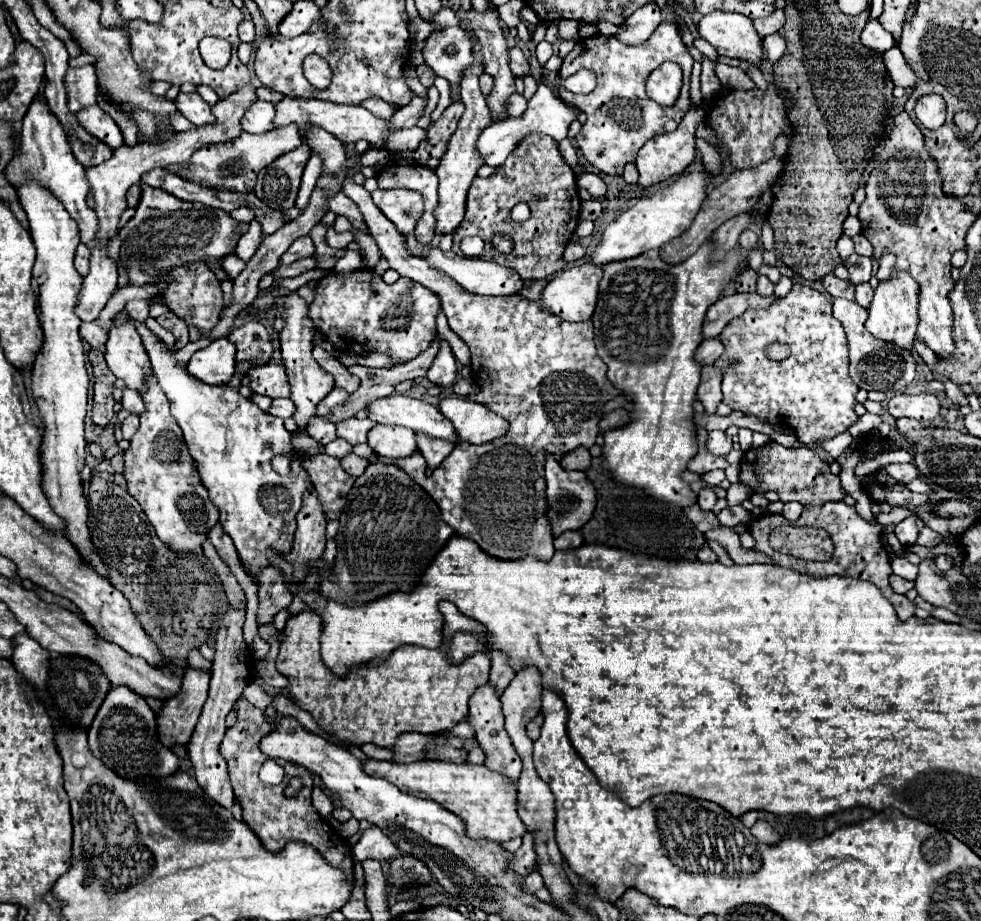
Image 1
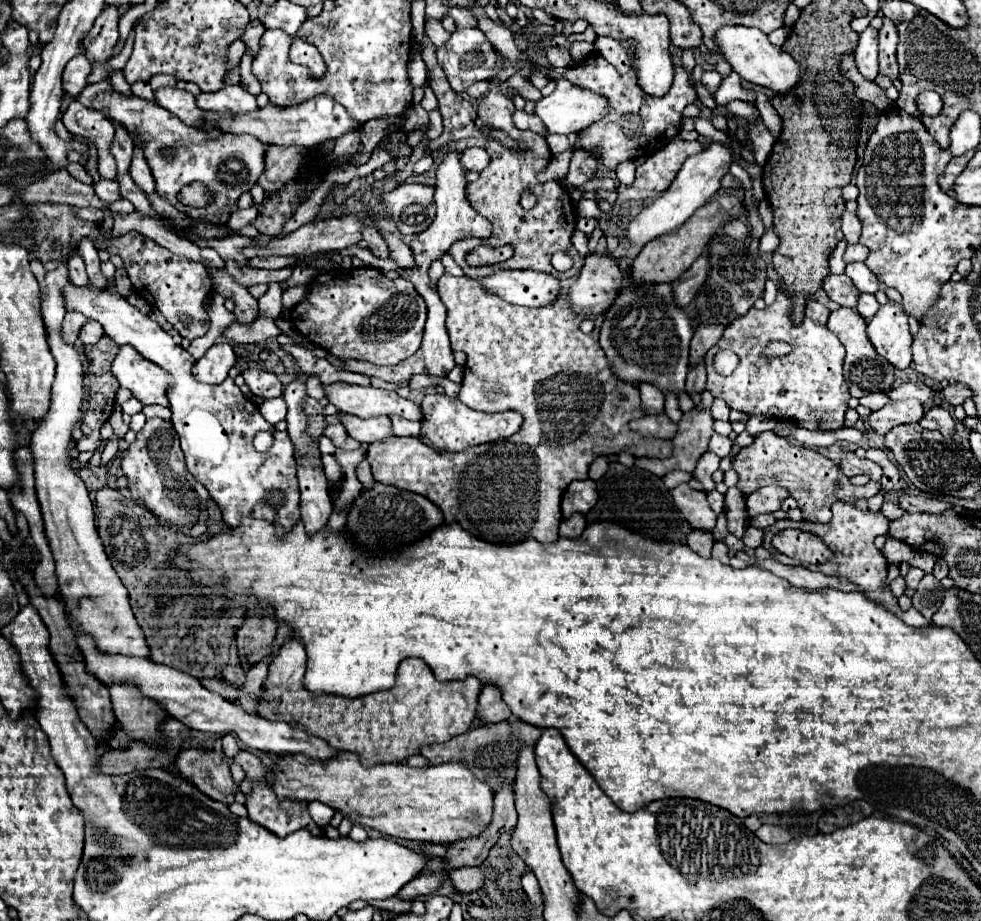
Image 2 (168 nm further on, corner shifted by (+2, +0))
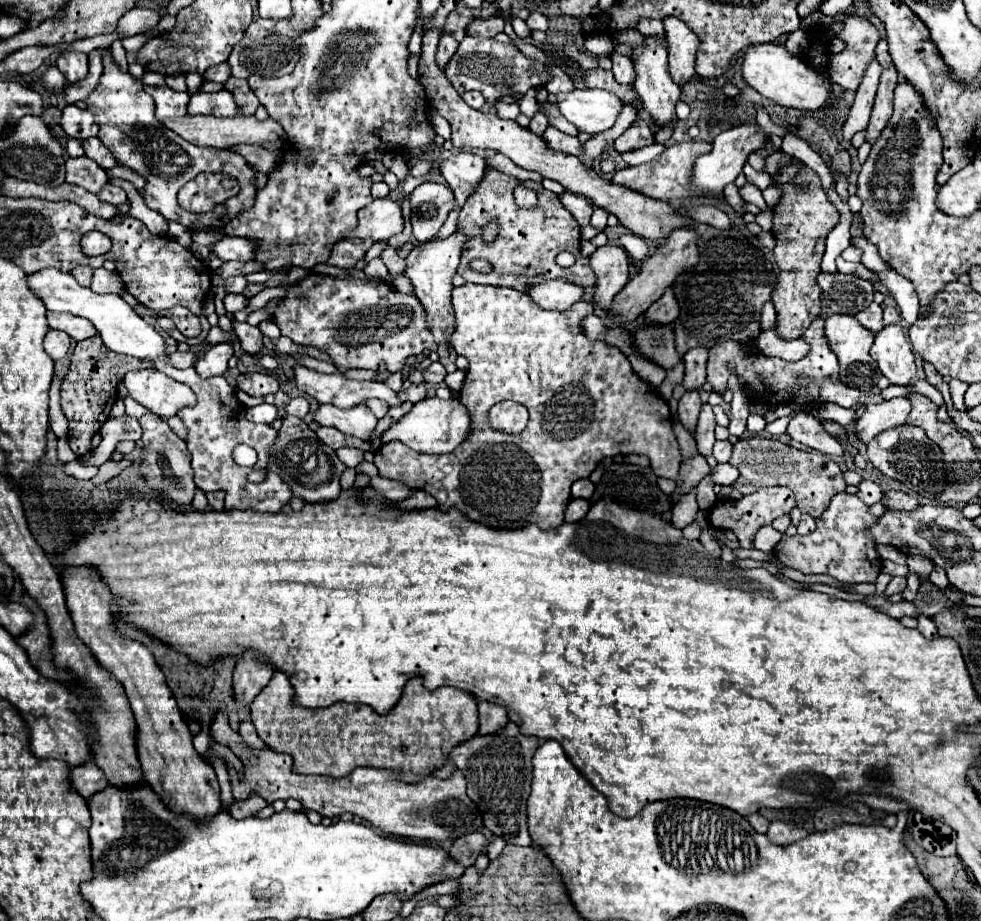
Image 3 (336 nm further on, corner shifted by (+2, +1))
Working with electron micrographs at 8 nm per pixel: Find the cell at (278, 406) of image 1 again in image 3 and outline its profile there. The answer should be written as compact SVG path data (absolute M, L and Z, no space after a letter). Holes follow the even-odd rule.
M260 403L256 407L246 409L246 419L254 421L254 423L272 423L276 419L276 415L278 415L278 409L268 403Z

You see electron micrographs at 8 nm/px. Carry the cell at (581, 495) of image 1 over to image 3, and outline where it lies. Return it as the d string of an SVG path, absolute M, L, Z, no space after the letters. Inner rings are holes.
M580 479L572 485L572 497L582 497L582 499L590 499L594 493L594 485L590 479Z

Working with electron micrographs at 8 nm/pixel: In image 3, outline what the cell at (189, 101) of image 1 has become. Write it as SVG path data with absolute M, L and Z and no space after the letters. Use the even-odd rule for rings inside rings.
M144 85L146 93L150 93L154 97L156 103L156 117L164 119L164 117L184 117L186 115L186 105L190 95L188 93L178 93L172 91L168 85L160 85L160 87L150 87Z

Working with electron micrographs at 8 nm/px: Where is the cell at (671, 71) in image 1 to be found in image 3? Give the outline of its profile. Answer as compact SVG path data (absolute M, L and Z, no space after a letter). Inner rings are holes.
M646 37L646 43L642 47L634 49L632 61L634 61L634 67L636 67L636 75L638 75L636 81L634 81L634 89L640 95L644 109L652 117L652 123L658 125L658 127L670 127L678 119L674 105L678 103L682 89L672 81L672 77L668 73L668 51L664 49L664 45L660 41Z

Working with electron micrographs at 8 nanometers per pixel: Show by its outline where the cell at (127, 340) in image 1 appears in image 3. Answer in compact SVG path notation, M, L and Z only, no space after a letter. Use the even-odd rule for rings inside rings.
M140 369L126 373L124 383L130 397L144 405L148 411L162 419L174 417L182 407L192 407L196 403L194 391L184 383L170 379L168 375L152 369Z

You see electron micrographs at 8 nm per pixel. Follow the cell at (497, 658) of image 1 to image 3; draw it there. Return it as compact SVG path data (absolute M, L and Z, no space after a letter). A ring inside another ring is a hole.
M480 703L478 717L480 717L480 729L478 729L480 735L490 735L508 723L504 707L492 705L492 703Z

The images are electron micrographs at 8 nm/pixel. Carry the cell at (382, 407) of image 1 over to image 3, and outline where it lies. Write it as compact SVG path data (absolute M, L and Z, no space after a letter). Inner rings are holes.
M294 365L294 381L302 393L314 397L318 403L334 403L336 407L342 407L342 409L350 409L374 397L386 401L390 407L396 407L402 403L398 395L384 383L354 381L344 377L342 373L326 375L326 373L312 371L304 365Z

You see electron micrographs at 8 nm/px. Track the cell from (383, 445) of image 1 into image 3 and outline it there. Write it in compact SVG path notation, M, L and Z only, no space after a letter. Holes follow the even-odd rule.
M320 405L318 411L314 413L314 421L318 425L328 425L336 427L346 435L354 435L360 439L368 439L370 433L374 431L378 419L366 405L350 407L350 409L338 409L334 405Z

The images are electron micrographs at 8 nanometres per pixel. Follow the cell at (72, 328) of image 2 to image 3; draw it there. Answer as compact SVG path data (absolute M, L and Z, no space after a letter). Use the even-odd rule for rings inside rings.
M50 329L46 333L46 339L44 339L44 349L46 353L58 361L58 359L64 359L66 353L68 353L68 347L70 347L70 335L64 333L64 331L54 331Z

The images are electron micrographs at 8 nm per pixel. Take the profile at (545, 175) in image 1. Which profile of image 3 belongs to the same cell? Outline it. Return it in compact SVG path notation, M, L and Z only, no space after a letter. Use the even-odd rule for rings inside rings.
M486 169L484 179L480 181L478 189L468 197L464 203L460 215L458 215L458 233L466 235L468 241L462 245L462 259L458 265L458 273L470 281L470 283L480 283L480 285L494 285L494 287L510 287L516 291L526 293L534 281L528 281L528 277L542 277L542 279L562 279L570 281L580 287L594 287L596 285L596 275L588 263L586 257L580 255L580 225L576 219L570 215L570 211L564 209L560 203L558 195L552 191L546 191L540 183L534 181L524 181L522 185L536 191L538 195L538 205L532 209L518 207L514 201L514 189L518 181L494 171ZM488 221L498 221L500 223L500 235L496 243L490 247L482 243L480 239L480 225ZM560 251L570 251L576 257L576 263L568 269L562 269L556 263L556 255ZM472 259L484 259L492 265L492 273L482 275L470 269Z

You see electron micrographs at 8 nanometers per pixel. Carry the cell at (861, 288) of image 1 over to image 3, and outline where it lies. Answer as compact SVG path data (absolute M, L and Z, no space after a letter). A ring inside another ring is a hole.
M872 303L864 311L860 311L856 315L856 319L860 321L860 325L864 325L866 329L870 329L872 333L878 333L882 329L882 307L876 305L876 303Z

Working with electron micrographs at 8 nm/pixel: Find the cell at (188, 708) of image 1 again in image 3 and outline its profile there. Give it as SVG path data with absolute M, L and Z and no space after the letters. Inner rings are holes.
M86 763L82 767L74 767L68 777L70 789L84 799L90 799L90 795L98 793L102 787L108 787L108 781L104 773L98 769L96 763Z

